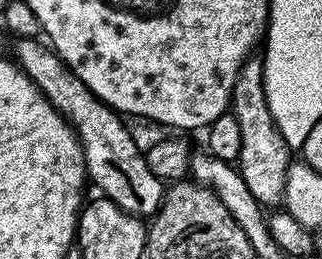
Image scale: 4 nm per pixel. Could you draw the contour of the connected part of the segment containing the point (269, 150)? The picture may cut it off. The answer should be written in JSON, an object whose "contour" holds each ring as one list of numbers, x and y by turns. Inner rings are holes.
{"contour":[[253,53,238,69,238,77,234,81,230,114,238,121,240,130,240,157,238,170,242,181,246,181,250,193,265,209,276,209,284,203,284,190,288,169,294,162,290,154,288,142,276,127,274,117,270,113,270,105,266,101,266,81,264,80,264,61,259,54]]}

